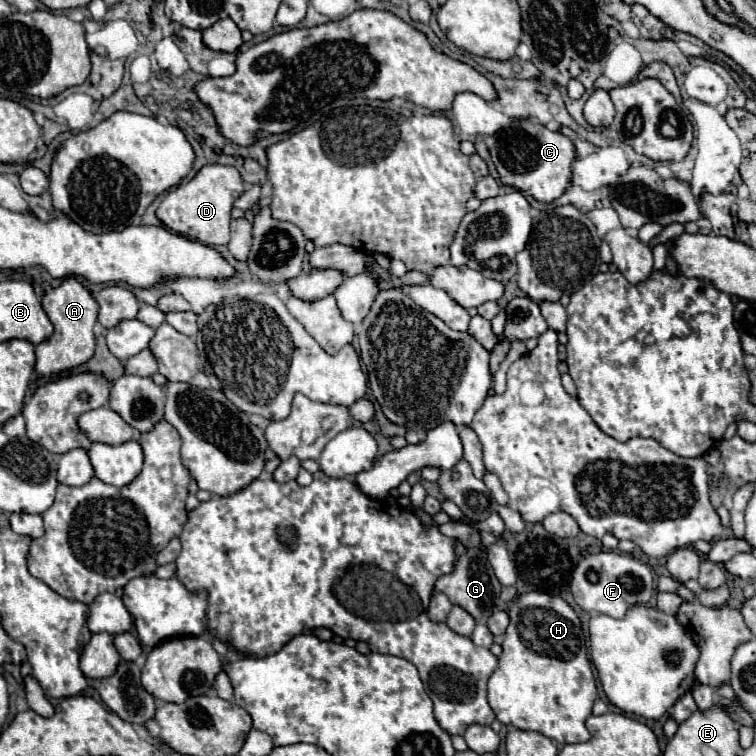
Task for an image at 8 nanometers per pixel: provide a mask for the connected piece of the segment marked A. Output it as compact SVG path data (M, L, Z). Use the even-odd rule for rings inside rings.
M67 278L61 282L61 286L53 288L51 292L43 296L41 306L45 314L49 316L55 332L47 340L35 346L35 354L37 354L35 372L39 376L55 376L55 374L61 374L61 372L67 372L85 364L93 356L93 350L95 350L93 326L97 322L97 312L99 312L99 306L95 298L91 296L91 292L83 288L75 278Z

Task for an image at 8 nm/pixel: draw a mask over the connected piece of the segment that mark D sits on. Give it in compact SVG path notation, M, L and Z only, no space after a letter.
M207 164L203 166L195 178L179 184L169 190L157 208L157 218L177 234L183 234L191 240L199 240L207 246L227 244L229 242L229 222L233 202L245 192L245 184L241 174L233 166Z

